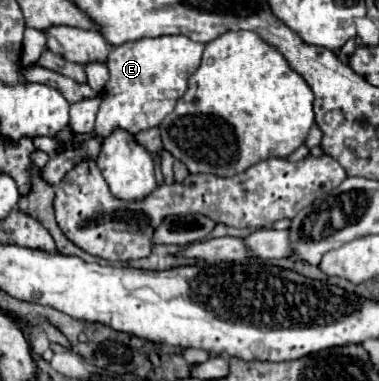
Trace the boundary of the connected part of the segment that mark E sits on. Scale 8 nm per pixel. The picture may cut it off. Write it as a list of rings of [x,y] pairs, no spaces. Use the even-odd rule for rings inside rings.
[[[158,36],[126,42],[108,56],[110,82],[102,90],[102,104],[96,118],[96,134],[108,136],[116,126],[138,134],[158,126],[164,116],[174,112],[178,98],[188,90],[190,76],[198,70],[204,46],[186,36]]]

